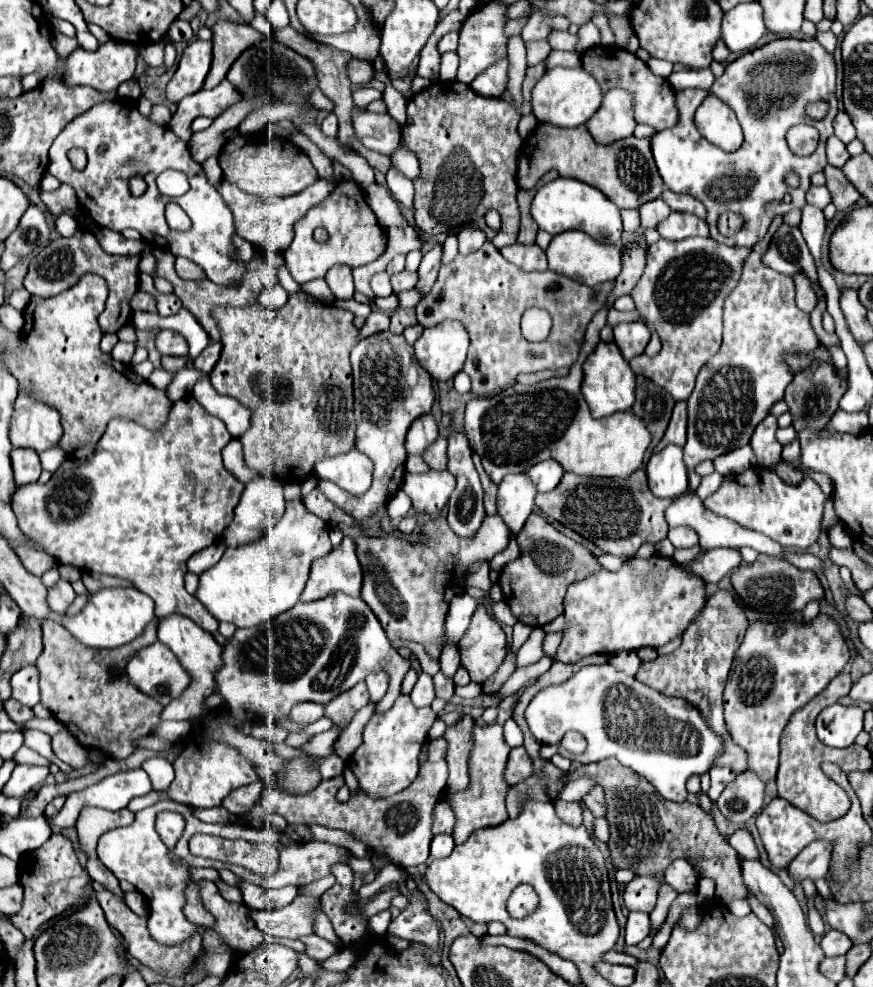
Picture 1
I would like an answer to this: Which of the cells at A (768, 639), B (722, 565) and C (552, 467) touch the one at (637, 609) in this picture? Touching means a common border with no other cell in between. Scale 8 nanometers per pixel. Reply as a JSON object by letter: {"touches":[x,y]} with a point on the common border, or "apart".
{"A":"apart","B":{"touches":[692,573]},"C":"apart"}

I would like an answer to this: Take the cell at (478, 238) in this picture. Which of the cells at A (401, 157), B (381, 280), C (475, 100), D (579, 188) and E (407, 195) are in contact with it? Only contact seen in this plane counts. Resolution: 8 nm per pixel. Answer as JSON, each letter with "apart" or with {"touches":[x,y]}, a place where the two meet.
{"A":"apart","B":"apart","C":{"touches":[464,227]},"D":"apart","E":"apart"}

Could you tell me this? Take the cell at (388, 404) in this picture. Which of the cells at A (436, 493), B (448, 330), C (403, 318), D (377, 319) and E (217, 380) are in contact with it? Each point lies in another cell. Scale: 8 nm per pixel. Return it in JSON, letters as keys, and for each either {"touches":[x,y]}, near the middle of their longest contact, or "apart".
{"A":{"touches":[403,480]},"B":{"touches":[421,364]},"C":{"touches":[395,333]},"D":{"touches":[375,333]},"E":{"touches":[352,392]}}

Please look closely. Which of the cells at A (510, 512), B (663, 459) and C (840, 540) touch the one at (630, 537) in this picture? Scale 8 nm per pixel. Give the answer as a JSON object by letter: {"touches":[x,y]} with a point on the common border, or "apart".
{"A":{"touches":[534,501]},"B":{"touches":[651,489]},"C":"apart"}

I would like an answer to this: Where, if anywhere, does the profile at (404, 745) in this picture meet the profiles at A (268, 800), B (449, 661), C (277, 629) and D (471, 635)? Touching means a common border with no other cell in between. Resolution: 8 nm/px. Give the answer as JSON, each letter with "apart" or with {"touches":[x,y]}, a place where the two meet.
{"A":{"touches":[392,794]},"B":"apart","C":{"touches":[390,708]},"D":"apart"}

